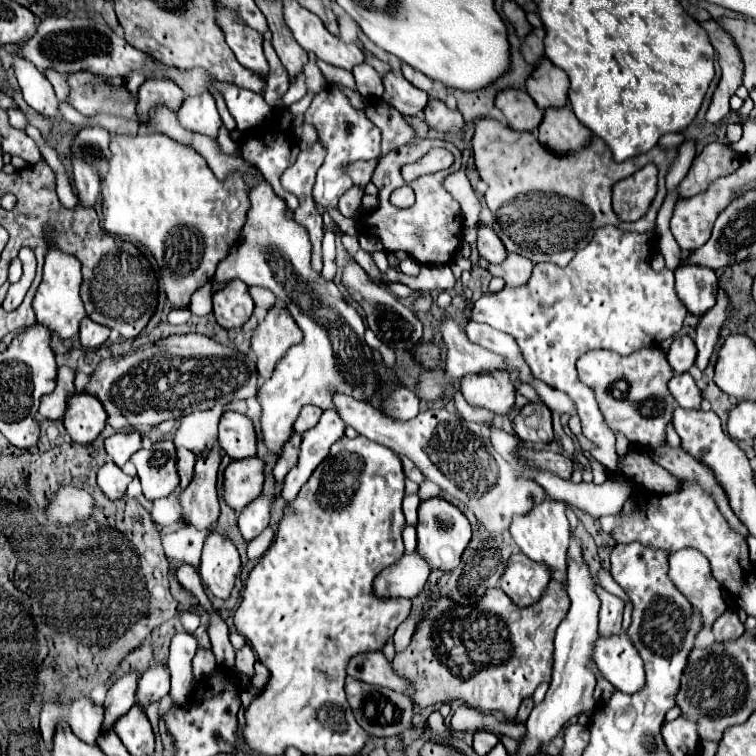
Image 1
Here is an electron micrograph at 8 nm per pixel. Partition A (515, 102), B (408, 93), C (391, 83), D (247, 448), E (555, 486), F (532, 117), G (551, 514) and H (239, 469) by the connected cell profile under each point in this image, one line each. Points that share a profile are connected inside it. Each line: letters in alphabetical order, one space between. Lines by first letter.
A F
B C
D
E
G
H

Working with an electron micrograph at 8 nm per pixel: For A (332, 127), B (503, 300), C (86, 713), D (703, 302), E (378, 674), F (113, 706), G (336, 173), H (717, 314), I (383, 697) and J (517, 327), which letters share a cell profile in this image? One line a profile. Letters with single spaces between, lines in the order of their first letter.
A G
B J
C
D
E
F
H
I

